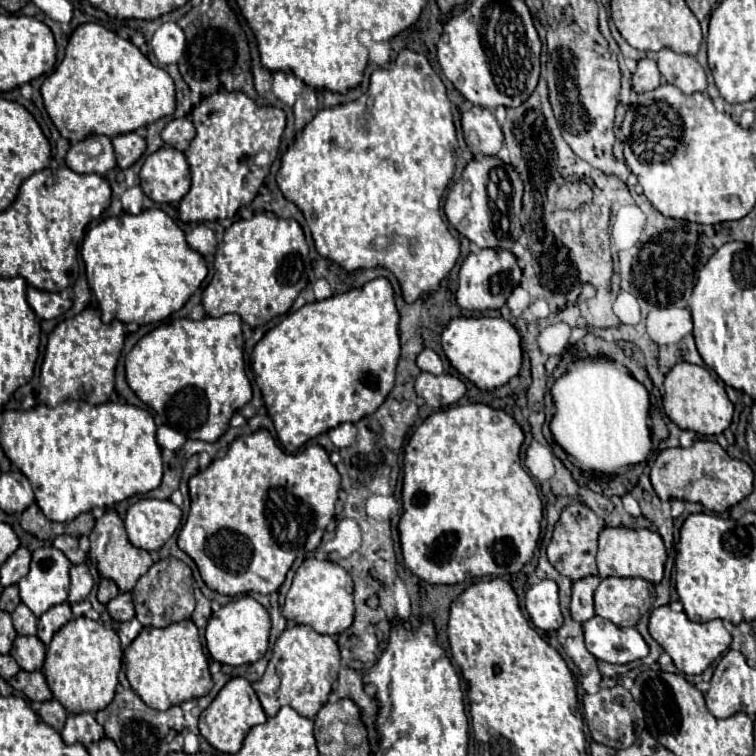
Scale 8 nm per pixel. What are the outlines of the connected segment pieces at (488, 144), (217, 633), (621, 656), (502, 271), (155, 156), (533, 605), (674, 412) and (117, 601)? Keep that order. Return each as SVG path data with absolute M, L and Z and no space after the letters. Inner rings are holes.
M468 107L462 113L462 131L468 149L476 155L498 155L504 145L504 135L494 119L494 113L484 107Z
M242 595L222 605L216 613L212 613L206 627L206 647L214 661L236 667L258 661L268 649L268 635L270 635L268 611L250 595Z
M598 615L584 623L586 649L606 663L632 663L648 655L648 645L634 627L618 627Z
M480 249L478 253L470 253L460 267L456 301L464 311L500 309L510 297L512 289L520 283L520 277L522 277L522 271L516 263L516 257L510 251Z
M164 145L148 155L140 171L140 185L156 203L180 201L190 189L190 167L184 153Z
M544 579L526 591L526 609L534 627L542 631L558 631L564 623L558 605L558 585Z
M684 361L674 365L664 379L664 411L680 429L690 429L698 435L718 435L730 427L734 405L724 385L718 383L706 367Z
M120 593L114 597L108 605L108 613L114 621L130 621L134 619L134 603L132 603L132 593Z

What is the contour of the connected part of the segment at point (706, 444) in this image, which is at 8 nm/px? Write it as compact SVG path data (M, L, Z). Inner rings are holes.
M694 441L692 447L664 449L650 471L650 481L662 501L682 499L702 503L714 513L728 511L753 491L754 472L748 463L730 457L716 441Z

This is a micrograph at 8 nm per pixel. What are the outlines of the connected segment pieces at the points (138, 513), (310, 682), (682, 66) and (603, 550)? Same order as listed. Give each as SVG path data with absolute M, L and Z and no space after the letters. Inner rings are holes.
M140 499L128 507L124 517L130 543L146 551L160 549L176 533L181 521L180 507L168 499Z
M294 625L278 637L266 673L256 683L256 695L268 717L274 717L282 705L290 705L302 717L312 719L318 709L328 701L328 695L338 677L338 669L338 643L330 635L316 633L310 625Z
M660 49L656 53L656 61L666 81L676 85L682 93L690 95L706 89L706 73L694 55L676 53L672 49Z
M604 527L598 539L598 575L600 577L642 577L650 583L660 583L664 573L666 549L662 537L652 529Z

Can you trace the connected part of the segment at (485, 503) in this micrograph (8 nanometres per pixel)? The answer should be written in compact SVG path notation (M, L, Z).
M482 403L464 405L464 407L458 405L458 407L450 407L446 411L434 413L414 431L414 435L410 437L410 441L406 445L406 455L404 455L404 483L402 483L404 513L402 513L400 523L398 523L398 533L400 533L400 547L402 547L404 565L416 577L420 577L422 581L432 583L432 585L462 583L468 579L468 573L470 573L470 577L508 577L508 575L518 573L532 559L534 549L538 545L538 537L540 537L542 501L538 497L538 489L536 489L534 481L522 469L522 463L520 463L522 441L524 441L524 433L508 413L490 409L488 405L482 405Z

